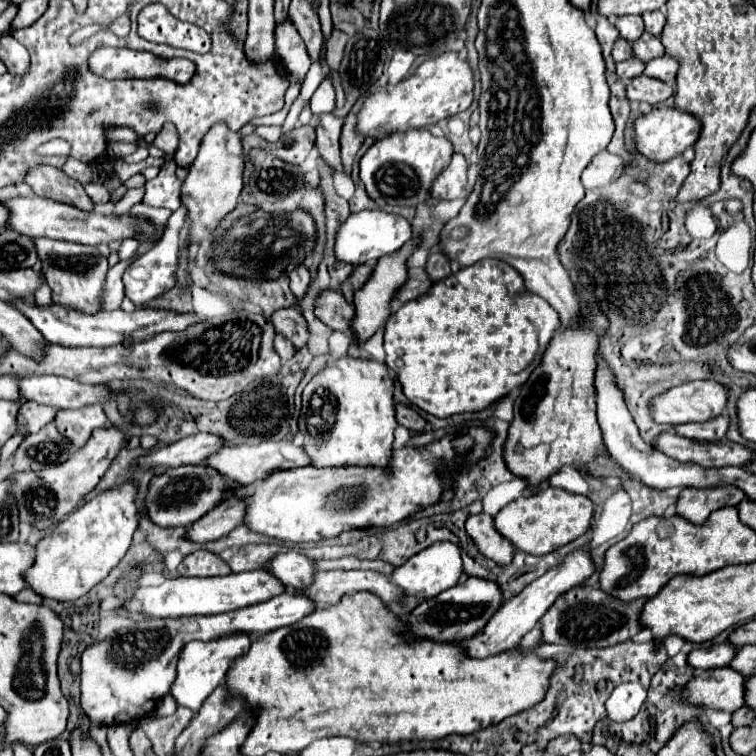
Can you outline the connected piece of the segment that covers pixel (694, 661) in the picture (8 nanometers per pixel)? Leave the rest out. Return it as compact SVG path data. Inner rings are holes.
M719 643L719 645L711 645L711 647L703 647L703 649L693 649L689 653L687 661L695 669L715 669L715 667L727 665L727 661L731 661L731 657L735 657L735 653L737 653L737 649L733 645Z

